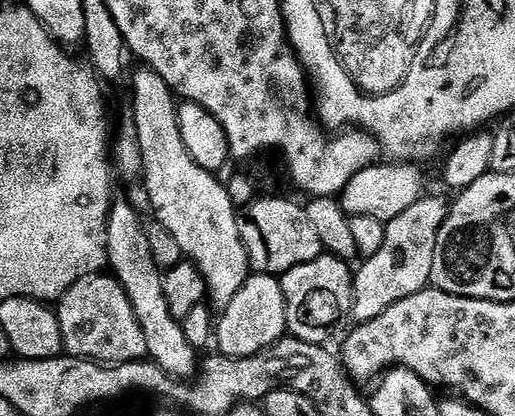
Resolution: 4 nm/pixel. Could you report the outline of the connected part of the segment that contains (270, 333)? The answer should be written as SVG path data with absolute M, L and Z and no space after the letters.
M255 273L237 291L233 303L229 303L218 314L213 329L213 345L225 357L252 357L282 341L286 333L287 316L282 280L270 277L268 273Z

